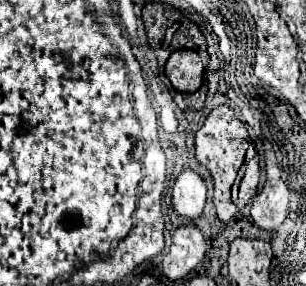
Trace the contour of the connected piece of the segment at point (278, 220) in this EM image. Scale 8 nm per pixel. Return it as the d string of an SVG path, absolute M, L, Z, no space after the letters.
M266 167L266 171L266 183L254 197L250 215L258 227L274 231L288 217L288 187L280 177L278 167Z

